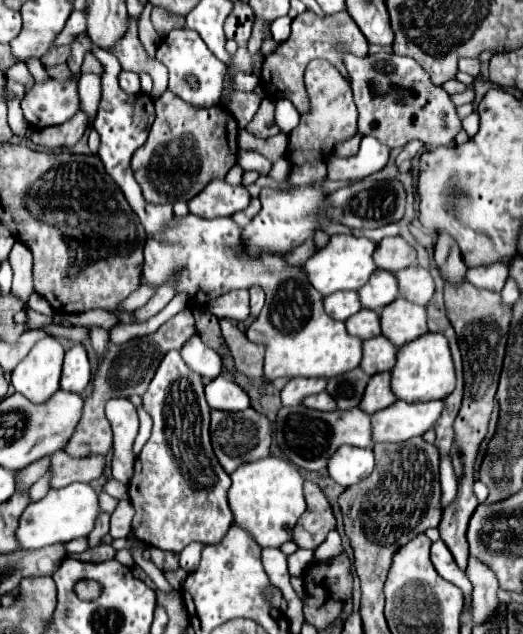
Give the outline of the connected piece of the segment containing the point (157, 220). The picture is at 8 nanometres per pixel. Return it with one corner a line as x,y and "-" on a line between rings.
94,44
90,46
90,52
98,58
98,62
104,68
104,72
102,72
102,100
100,100
100,106
98,106
98,114
94,118
94,130
100,134
98,156
104,162
106,172
116,180
116,184
126,194
128,204
138,214
146,232
148,234
158,234
158,230
166,230
166,226
170,226
170,222
174,218
172,204
160,204
160,206
148,204
142,196
142,190
140,190
138,182
134,180
132,170
130,170
130,158
146,142
150,126
154,122
154,102
146,94
124,94
120,90
120,86
118,86
120,64
116,62
116,58
112,58
110,52
106,52
106,50
102,50

